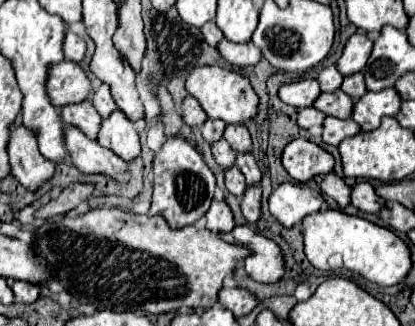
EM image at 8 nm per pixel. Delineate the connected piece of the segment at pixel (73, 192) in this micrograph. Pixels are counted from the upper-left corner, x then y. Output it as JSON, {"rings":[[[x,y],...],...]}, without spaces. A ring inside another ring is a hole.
{"rings":[[[71,183],[69,187],[65,187],[61,191],[61,195],[57,199],[51,199],[47,205],[39,207],[35,211],[35,217],[37,219],[51,219],[51,217],[57,217],[57,215],[65,215],[71,209],[75,209],[79,203],[87,201],[91,197],[91,193],[93,193],[93,185]]]}

